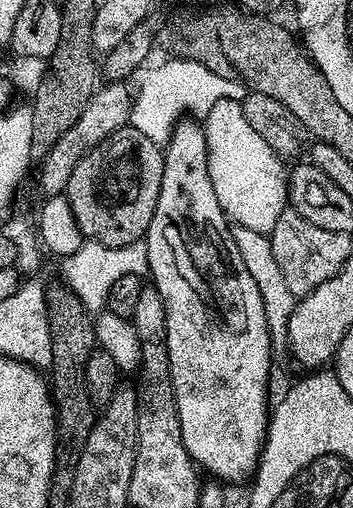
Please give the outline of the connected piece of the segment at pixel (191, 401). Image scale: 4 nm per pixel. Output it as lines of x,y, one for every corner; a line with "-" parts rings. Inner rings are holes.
180,119
171,132
171,138
165,145
163,154
163,177
161,178
161,194
157,198
157,210
153,210
153,218
147,227
145,243
147,245
147,270
150,283
161,294
161,302
165,306
165,326
167,327
167,353
169,354
169,370
171,385
177,406
177,418
181,422
181,438
185,450
202,471
207,471
208,477
219,482
227,480
250,481
255,475
255,467
259,464
259,455
263,449
263,439
267,436
267,421
269,419
269,400
267,404
267,383
271,380
271,358
273,351
269,326
266,324
265,307
262,306
261,291
253,282
252,275
245,268
238,253
237,246
231,237
229,221
224,216
217,202
217,194
213,194
213,182
209,178
209,162
207,161
207,143
203,133
202,123

